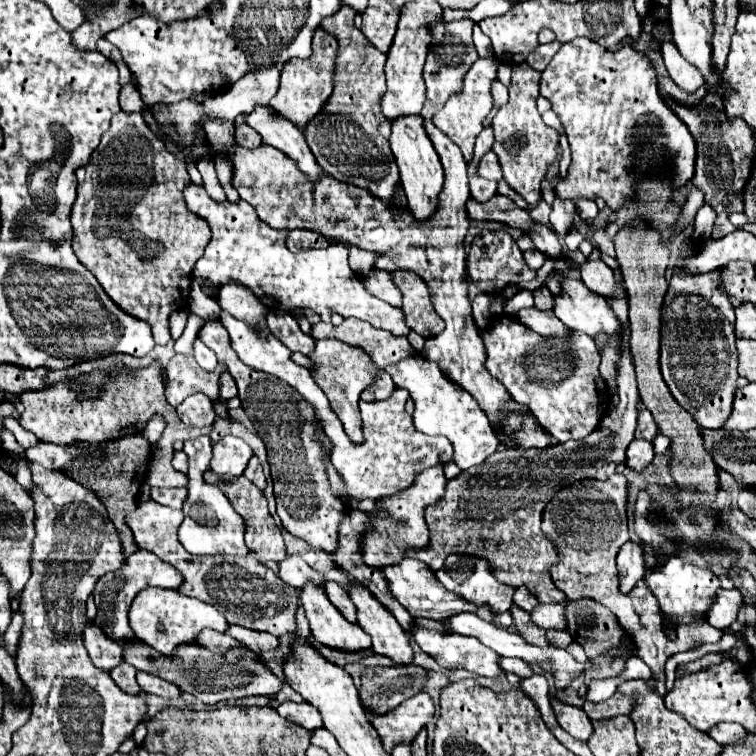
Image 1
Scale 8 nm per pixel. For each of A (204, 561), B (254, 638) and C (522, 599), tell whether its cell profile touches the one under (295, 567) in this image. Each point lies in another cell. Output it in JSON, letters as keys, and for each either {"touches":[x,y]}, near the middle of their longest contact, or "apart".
{"A":{"touches":[279,576]},"B":"apart","C":"apart"}

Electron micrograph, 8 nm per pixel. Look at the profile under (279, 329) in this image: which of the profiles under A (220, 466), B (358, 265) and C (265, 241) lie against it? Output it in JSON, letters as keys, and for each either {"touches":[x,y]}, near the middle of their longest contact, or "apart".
{"A":"apart","B":"apart","C":{"touches":[279,309]}}

